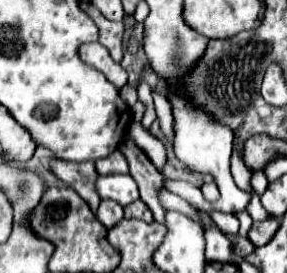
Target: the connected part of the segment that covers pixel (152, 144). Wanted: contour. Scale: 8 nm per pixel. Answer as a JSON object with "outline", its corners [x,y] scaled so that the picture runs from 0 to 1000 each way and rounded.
{"outline":[[[463,447],[463,454],[456,454],[449,491],[456,491],[456,505],[470,513],[470,527],[519,571],[537,608],[557,626],[582,586],[575,527],[568,527],[561,513],[533,505],[533,498],[519,491],[519,476],[498,476],[484,447]]]}

